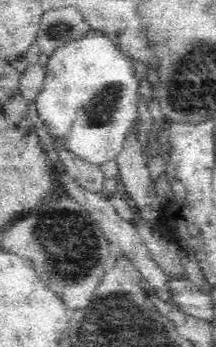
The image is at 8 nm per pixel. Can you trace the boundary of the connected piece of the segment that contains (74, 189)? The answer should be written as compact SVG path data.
M58 165L56 168L52 166L52 168L53 172L55 172L55 179L58 180L58 182L62 184L62 188L68 192L67 195L71 196L76 202L79 202L90 213L90 215L92 215L92 218L98 221L98 225L100 225L101 229L104 231L111 247L117 252L126 253L126 255L136 263L136 267L140 269L145 284L149 284L154 288L154 292L158 298L162 299L164 302L171 302L171 300L169 300L169 290L167 290L167 274L151 259L149 250L144 245L140 234L133 227L132 223L122 220L122 218L118 216L116 209L102 193L95 193L81 187L76 182L76 179L65 170L63 165Z

